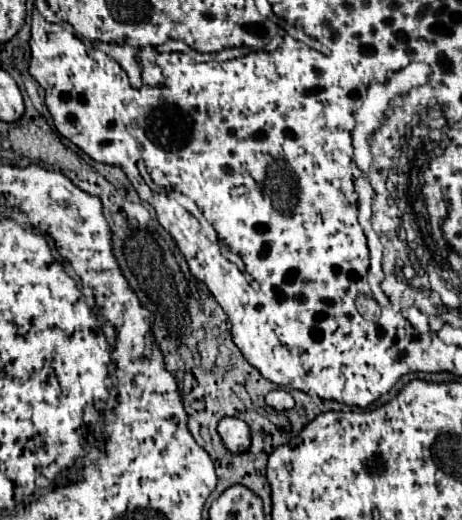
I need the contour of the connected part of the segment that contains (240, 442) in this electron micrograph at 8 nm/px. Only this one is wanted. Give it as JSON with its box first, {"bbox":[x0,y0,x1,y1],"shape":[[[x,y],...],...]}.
{"bbox":[219,417,251,453],"shape":[[[225,417],[219,421],[219,435],[231,453],[243,453],[251,445],[249,425],[237,417]]]}

